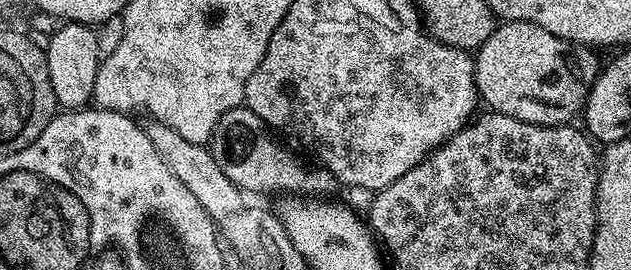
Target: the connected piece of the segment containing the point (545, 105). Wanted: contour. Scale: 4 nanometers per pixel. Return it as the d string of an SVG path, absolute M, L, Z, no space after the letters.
M505 21L497 24L486 43L480 45L474 55L475 83L479 98L486 101L493 112L522 119L522 123L535 125L566 125L584 108L584 101L600 74L602 61L595 57L587 45L574 45L571 41L550 35L546 27L538 27L525 21Z

